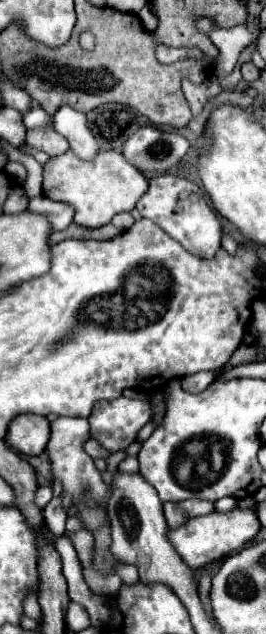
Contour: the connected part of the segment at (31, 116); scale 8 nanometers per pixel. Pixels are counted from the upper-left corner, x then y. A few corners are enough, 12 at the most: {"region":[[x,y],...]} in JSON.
{"region":[[34,106],[24,116],[28,130],[50,126],[50,114]]}

